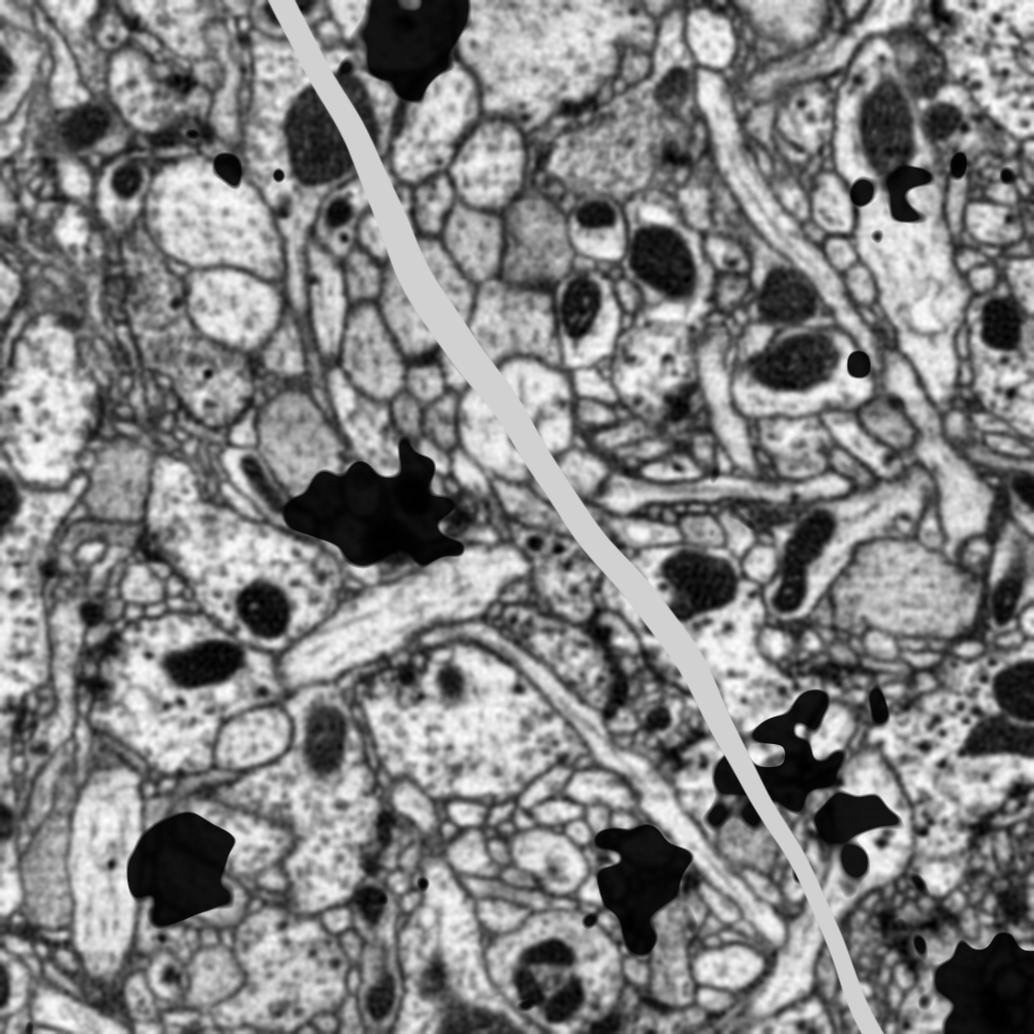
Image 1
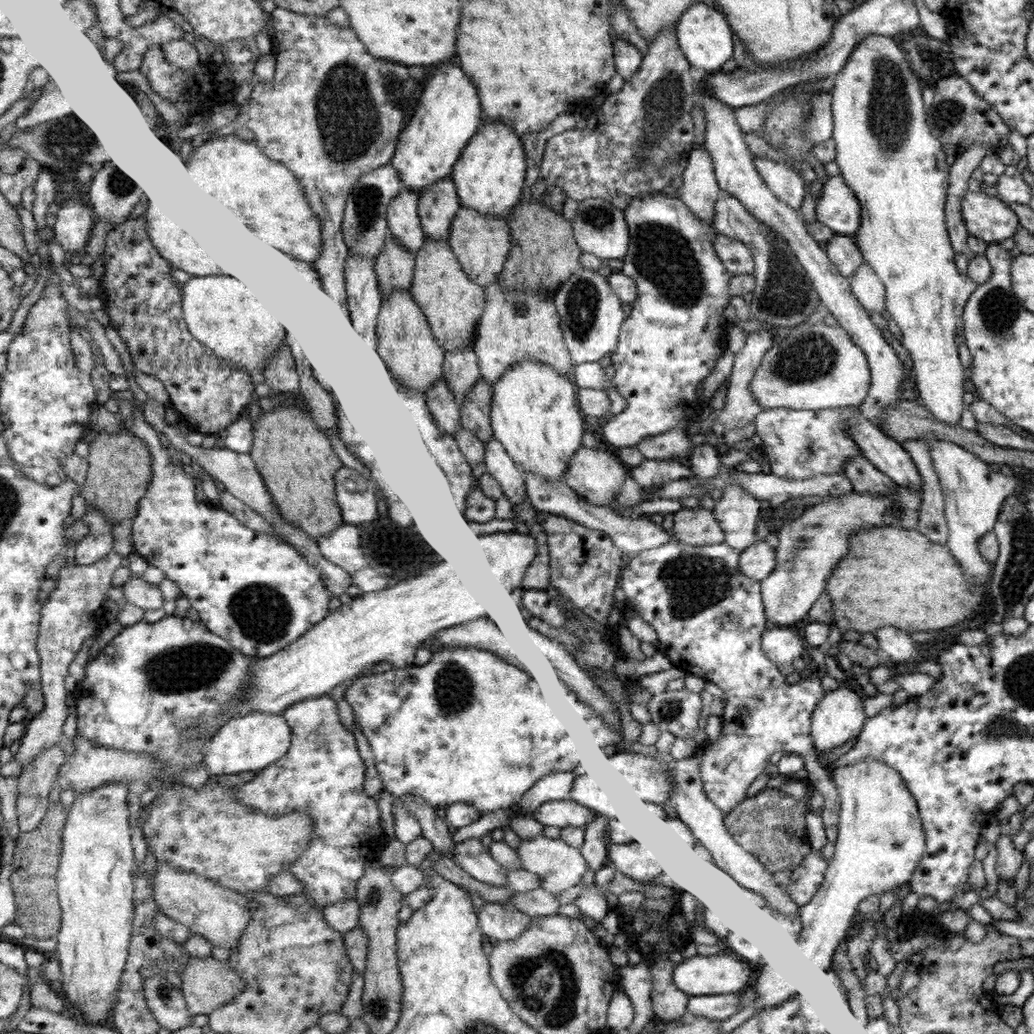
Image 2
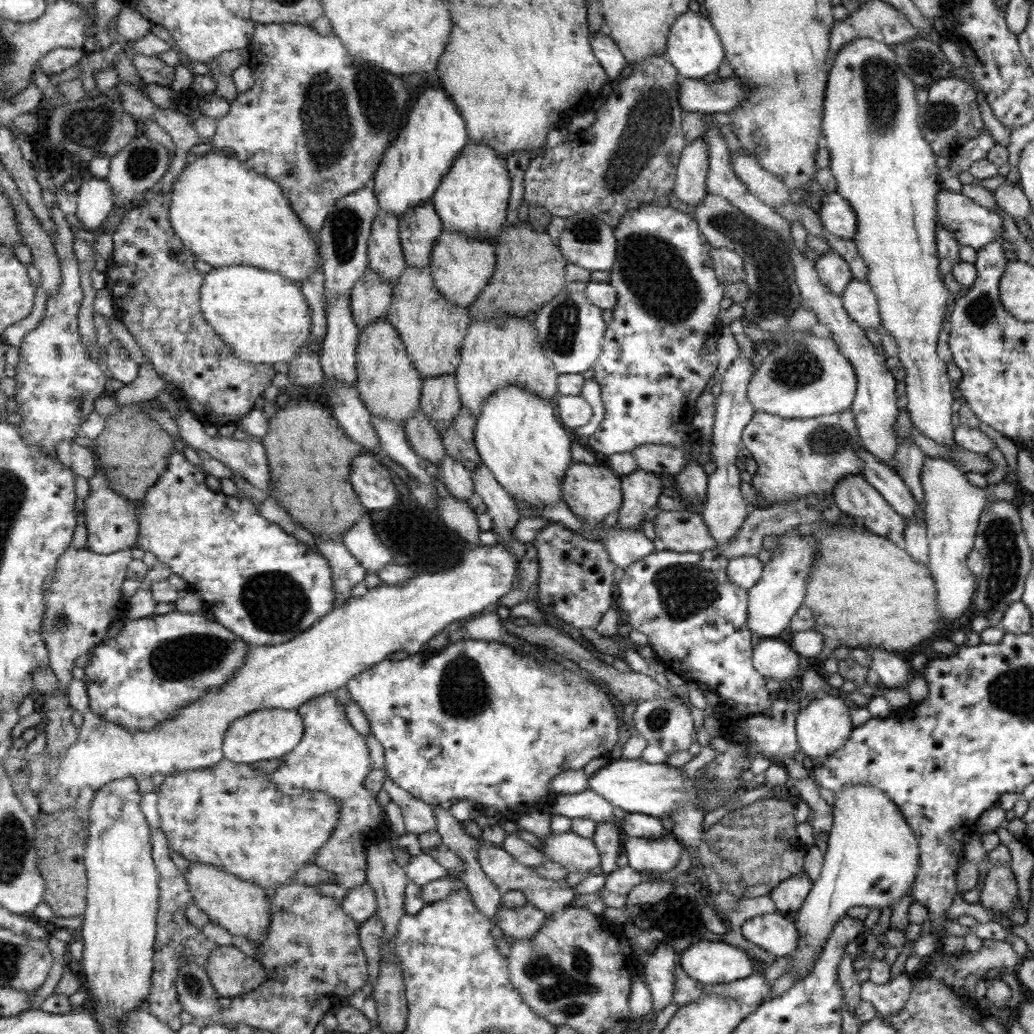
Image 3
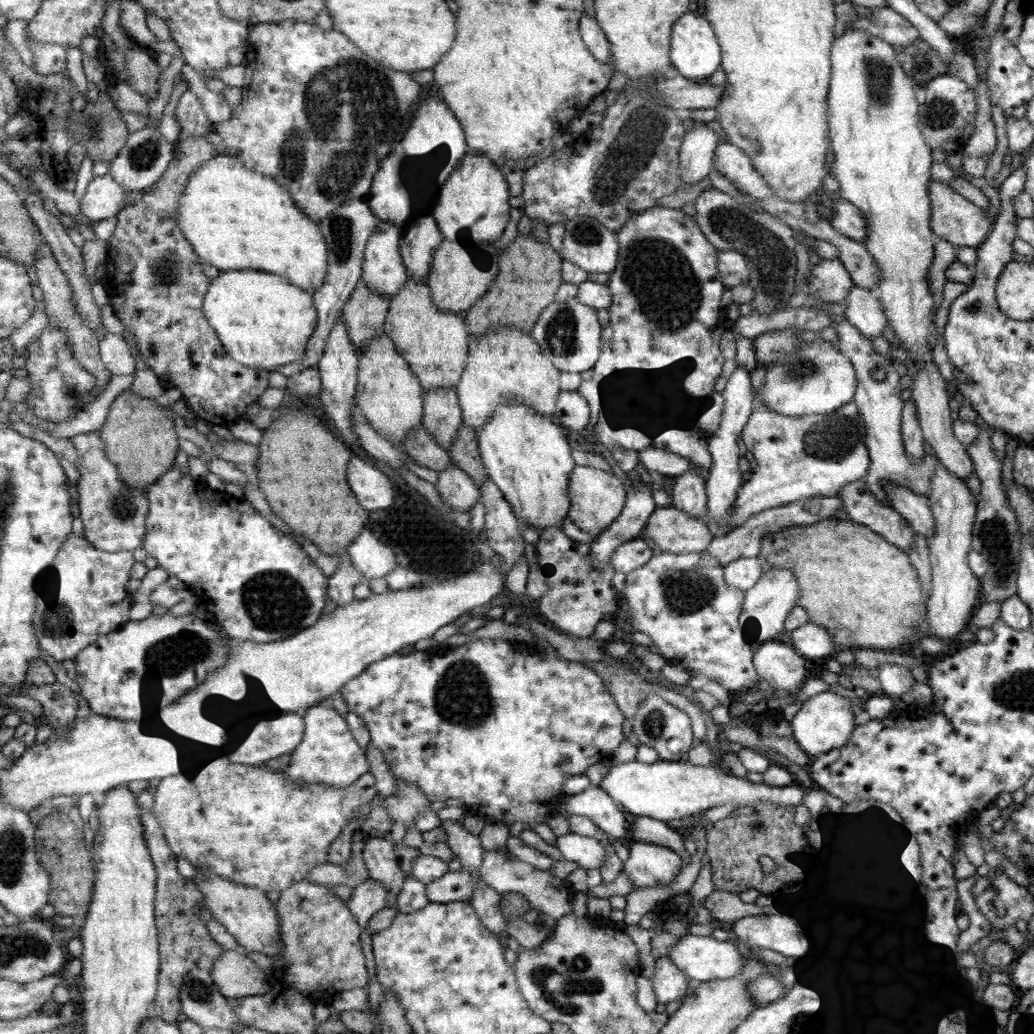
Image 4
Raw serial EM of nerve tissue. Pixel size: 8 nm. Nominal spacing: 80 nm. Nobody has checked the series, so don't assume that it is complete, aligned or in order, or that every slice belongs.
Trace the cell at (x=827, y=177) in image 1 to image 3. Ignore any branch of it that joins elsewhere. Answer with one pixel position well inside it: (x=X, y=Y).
(x=836, y=215)

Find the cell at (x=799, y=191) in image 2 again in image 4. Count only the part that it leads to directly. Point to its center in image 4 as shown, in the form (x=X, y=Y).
(x=728, y=161)

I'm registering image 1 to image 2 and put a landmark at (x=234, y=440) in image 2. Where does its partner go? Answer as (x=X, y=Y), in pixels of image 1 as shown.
(x=238, y=435)

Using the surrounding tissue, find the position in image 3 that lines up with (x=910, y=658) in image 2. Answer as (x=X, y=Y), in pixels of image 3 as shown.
(x=893, y=671)

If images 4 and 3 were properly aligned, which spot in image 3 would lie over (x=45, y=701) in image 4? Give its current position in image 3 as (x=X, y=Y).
(x=45, y=701)

